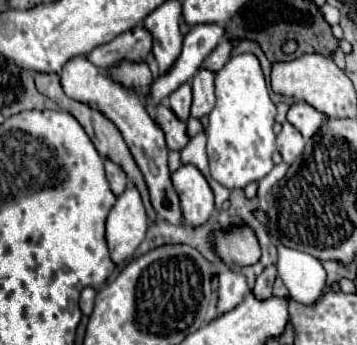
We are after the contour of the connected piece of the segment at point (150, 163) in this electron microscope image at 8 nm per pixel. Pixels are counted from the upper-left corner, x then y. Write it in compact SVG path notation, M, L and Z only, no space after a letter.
M73 57L71 61L67 61L67 65L61 71L61 85L71 99L85 101L91 107L103 111L105 117L109 117L119 127L125 143L129 145L129 151L131 151L137 167L141 169L141 173L145 177L145 183L149 189L149 199L151 199L151 205L153 205L157 217L165 219L171 225L185 225L183 209L181 209L177 191L171 181L171 171L167 167L169 149L167 149L167 143L163 137L163 129L149 115L145 103L139 97L135 97L135 93L131 93L129 89L115 85L99 67L91 65L85 57Z

